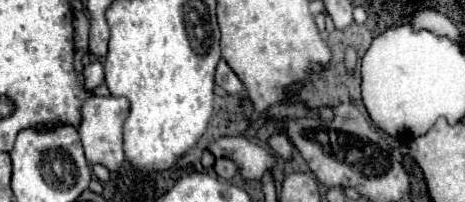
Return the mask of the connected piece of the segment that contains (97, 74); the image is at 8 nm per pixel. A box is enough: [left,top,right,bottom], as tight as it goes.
[83,62,105,90]

